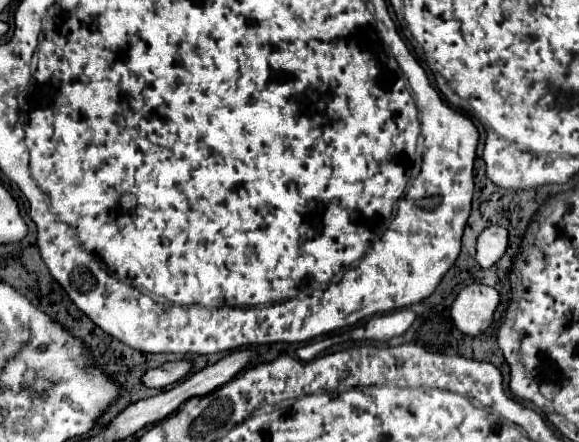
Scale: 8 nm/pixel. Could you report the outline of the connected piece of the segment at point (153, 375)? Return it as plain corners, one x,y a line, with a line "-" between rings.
182,359
182,361
172,361
172,363
164,363
156,369
150,369
142,381
146,387
156,387
156,389
162,389
166,385
174,385
178,383
184,375
188,375
192,369
192,363
188,359

